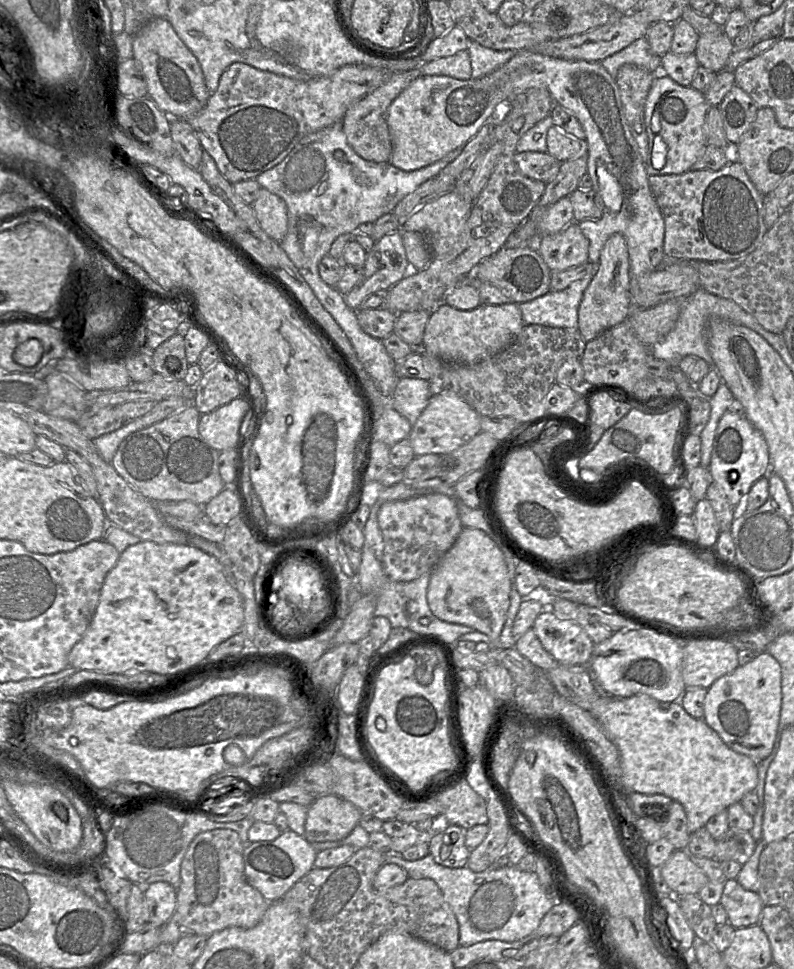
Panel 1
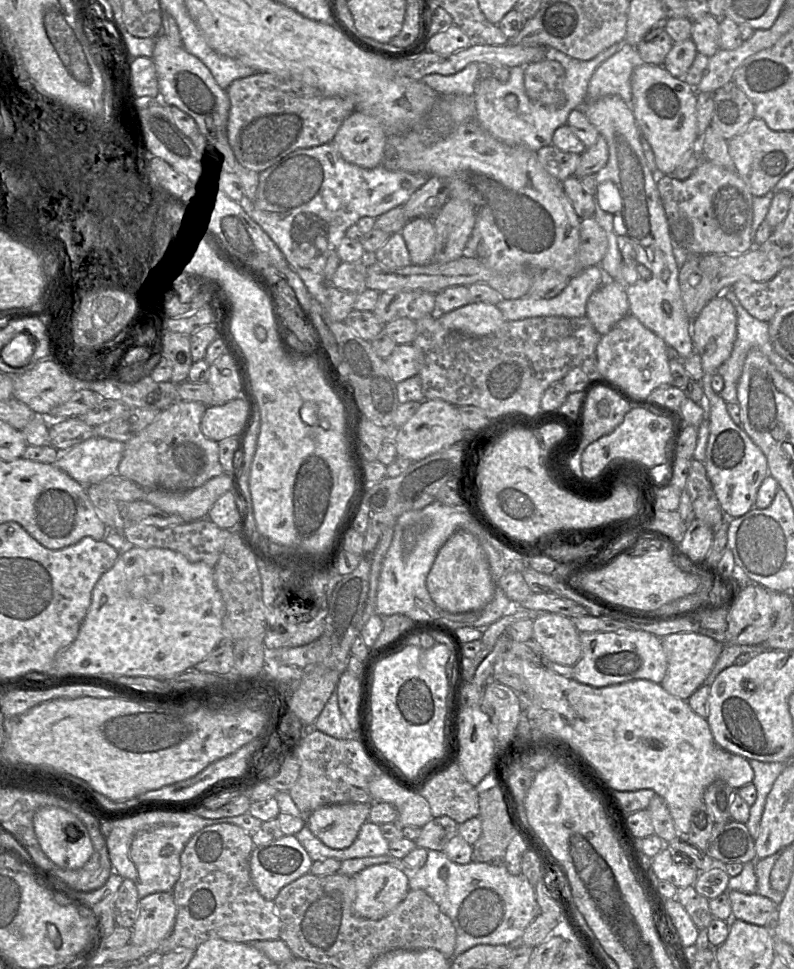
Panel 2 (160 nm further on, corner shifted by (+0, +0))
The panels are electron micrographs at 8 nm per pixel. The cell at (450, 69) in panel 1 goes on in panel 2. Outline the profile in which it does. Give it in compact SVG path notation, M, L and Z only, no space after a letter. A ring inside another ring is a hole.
M471 62L455 74L437 73L424 76L420 81L431 87L439 95L473 95L480 79L482 64Z

